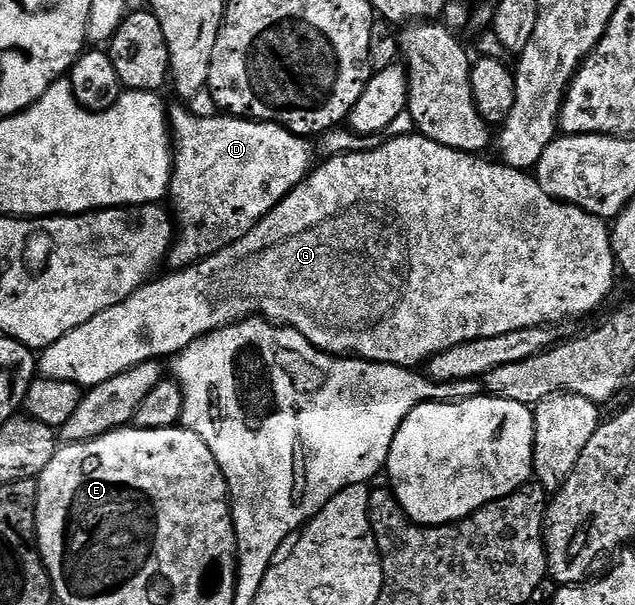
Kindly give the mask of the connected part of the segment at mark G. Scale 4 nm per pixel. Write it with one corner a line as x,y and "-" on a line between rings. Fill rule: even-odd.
418,134
392,136
384,141
384,144
376,143
365,152
344,152
324,159
324,164
308,172
305,179
267,217
257,222
249,234
245,234
245,238
223,248
216,256
200,260
191,268
180,268
167,274
171,276
160,275
152,279
141,285
129,298
125,298
125,302
109,306
109,310
89,318
89,322
77,326
77,330
57,338
57,342
38,353
38,375
45,379
75,383
84,390
96,388
101,382
109,382
109,378
117,378
141,362
159,360
163,356
174,357
197,338
208,336
219,328
259,317
284,328
297,330
314,348
330,352
333,356
414,369
453,346
481,338
497,338
497,334
513,334
513,330
559,326
562,320
587,316
606,302
617,273
613,236
608,221
581,210
576,204
566,204
564,200
555,200
545,194
538,179
524,169
509,168
502,162
490,164
483,160
487,158
482,155
458,152

